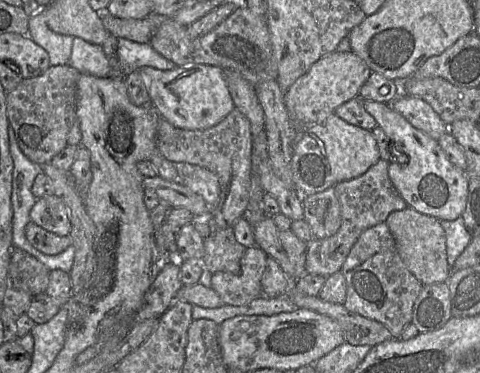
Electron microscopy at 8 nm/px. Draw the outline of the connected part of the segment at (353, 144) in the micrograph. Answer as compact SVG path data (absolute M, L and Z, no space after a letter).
M331 114L324 121L299 131L299 139L294 144L291 160L294 186L302 197L319 193L334 187L339 182L361 176L379 159L377 142L371 131L354 126L337 115Z

